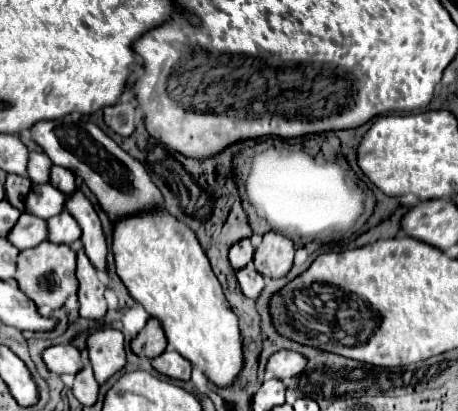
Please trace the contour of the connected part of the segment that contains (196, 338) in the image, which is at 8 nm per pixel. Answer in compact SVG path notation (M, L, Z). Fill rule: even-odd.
M149 211L149 215L131 215L129 219L119 219L113 225L111 243L115 271L125 283L129 295L145 307L145 311L161 321L169 345L175 347L179 355L197 365L213 383L225 387L231 385L243 367L243 343L237 327L237 315L229 309L223 289L213 275L209 259L201 249L197 237L185 223L173 219L167 211Z

